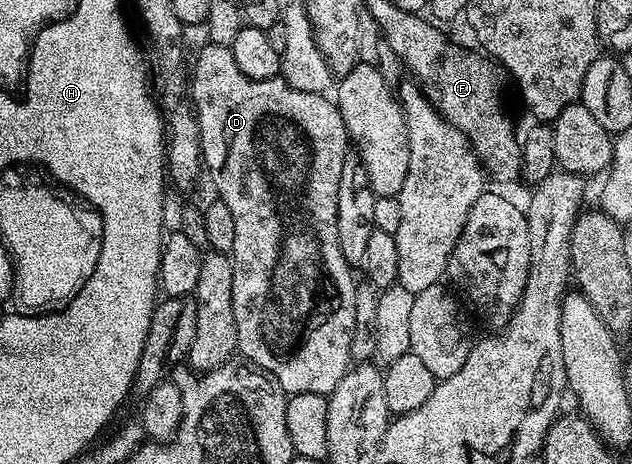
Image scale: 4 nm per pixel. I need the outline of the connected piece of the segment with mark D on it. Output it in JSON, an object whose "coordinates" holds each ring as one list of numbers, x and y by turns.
{"coordinates":[[204,44,199,58,193,61,189,69,189,101,195,111,199,124,199,138,203,152,205,173,211,176,215,184,218,200,229,207,233,215,234,238,230,259,233,263,233,319,237,319,239,332,238,352,244,353,246,360,254,368,264,372,284,394,322,393,330,395,341,383,352,364,349,343,353,339,353,319,355,318,355,286,356,274,351,264,341,255,341,243,337,240,337,183,341,183,341,167,349,152,347,128,339,114,339,106,330,96,321,93,297,91,282,76,269,79,249,79,249,75,241,75,241,67,237,67,237,59,233,59,233,51,229,45]]}

